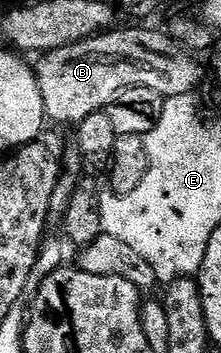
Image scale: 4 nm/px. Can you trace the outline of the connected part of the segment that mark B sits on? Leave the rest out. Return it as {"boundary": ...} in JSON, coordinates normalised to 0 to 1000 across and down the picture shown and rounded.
{"boundary":[[[552,79],[538,91],[484,85],[434,102],[403,102],[339,125],[258,136],[204,150],[163,181],[163,212],[181,249],[181,278],[199,283],[199,312],[231,343],[262,351],[348,357],[398,323],[457,317],[498,280],[579,244],[670,244],[738,278],[833,272],[873,263],[878,244],[914,221],[914,193],[855,159],[846,139],[801,113],[774,113],[747,88],[692,91],[679,79]]]}

